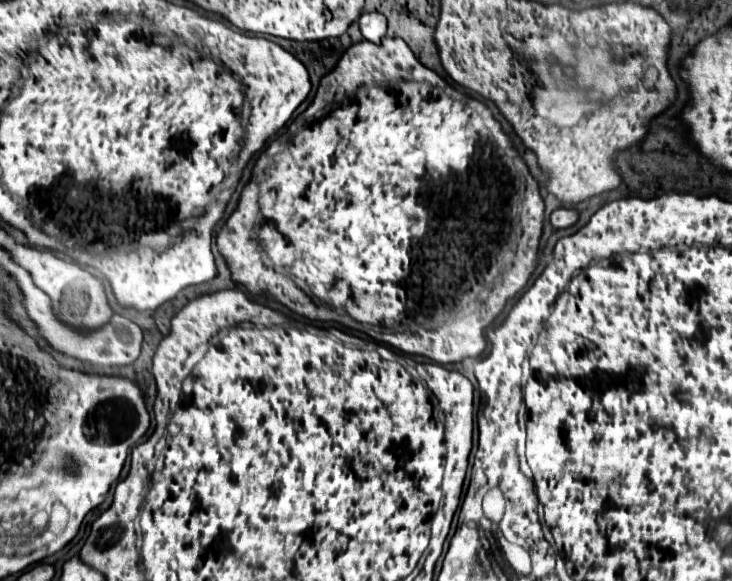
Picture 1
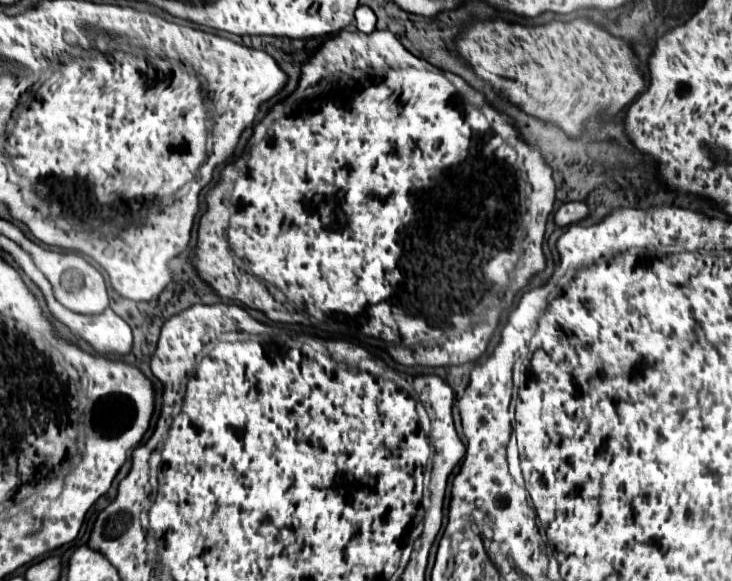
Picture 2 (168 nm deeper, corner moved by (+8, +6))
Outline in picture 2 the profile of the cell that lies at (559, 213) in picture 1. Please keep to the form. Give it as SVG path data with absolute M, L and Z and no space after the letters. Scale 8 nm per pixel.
M568 202L558 208L554 220L558 226L570 226L570 224L576 224L576 222L588 218L588 216L590 216L590 208L584 202Z

